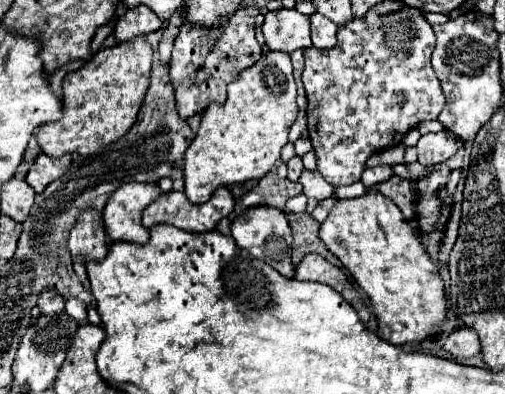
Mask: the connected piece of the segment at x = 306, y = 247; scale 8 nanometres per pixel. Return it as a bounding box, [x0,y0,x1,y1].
[287,212,339,266]

